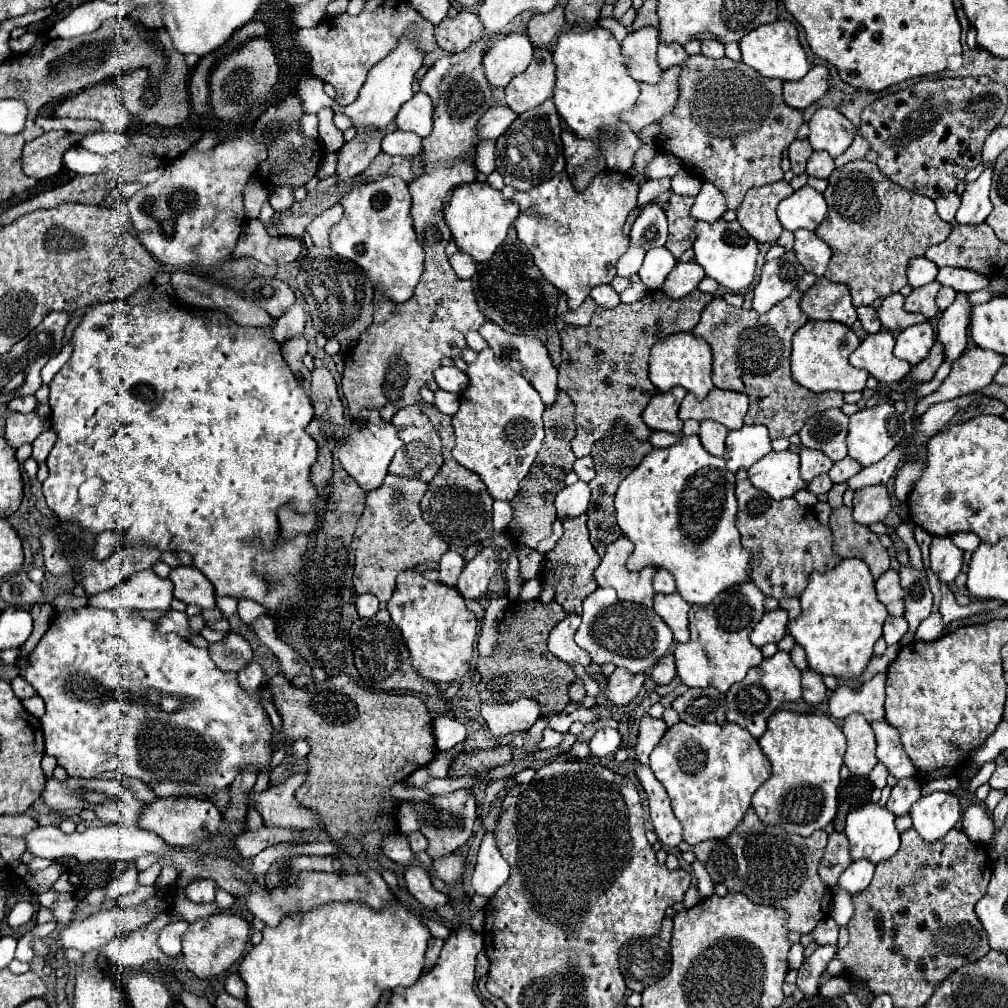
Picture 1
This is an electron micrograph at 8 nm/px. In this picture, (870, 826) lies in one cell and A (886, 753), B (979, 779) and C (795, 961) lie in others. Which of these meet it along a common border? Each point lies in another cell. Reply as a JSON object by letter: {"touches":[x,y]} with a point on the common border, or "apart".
{"A":"apart","B":"apart","C":"apart"}

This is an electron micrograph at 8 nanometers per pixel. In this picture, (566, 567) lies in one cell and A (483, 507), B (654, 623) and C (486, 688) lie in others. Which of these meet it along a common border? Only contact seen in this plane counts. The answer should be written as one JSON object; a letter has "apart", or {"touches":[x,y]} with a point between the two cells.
{"A":"apart","B":{"touches":[585,598]},"C":{"touches":[560,606]}}

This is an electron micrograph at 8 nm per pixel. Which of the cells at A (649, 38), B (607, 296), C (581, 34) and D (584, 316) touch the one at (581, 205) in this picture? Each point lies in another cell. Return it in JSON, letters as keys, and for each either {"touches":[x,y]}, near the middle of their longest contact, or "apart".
{"A":"apart","B":{"touches":[597,285]},"C":{"touches":[617,170]},"D":{"touches":[569,304]}}

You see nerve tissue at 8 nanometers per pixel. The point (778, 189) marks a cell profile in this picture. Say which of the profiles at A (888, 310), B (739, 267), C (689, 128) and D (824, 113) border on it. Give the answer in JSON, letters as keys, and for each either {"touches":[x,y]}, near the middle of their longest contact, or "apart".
{"A":"apart","B":{"touches":[746,231]},"C":{"touches":[756,186]},"D":"apart"}

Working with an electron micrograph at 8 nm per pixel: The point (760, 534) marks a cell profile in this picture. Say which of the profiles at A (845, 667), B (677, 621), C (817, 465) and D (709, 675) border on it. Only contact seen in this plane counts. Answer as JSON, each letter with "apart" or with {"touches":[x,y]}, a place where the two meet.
{"A":{"touches":[817,571]},"B":"apart","C":"apart","D":{"touches":[759,589]}}

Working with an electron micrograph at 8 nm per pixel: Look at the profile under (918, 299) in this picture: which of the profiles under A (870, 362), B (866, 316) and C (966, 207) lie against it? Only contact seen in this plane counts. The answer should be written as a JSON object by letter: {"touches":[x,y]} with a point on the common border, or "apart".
{"A":"apart","B":"apart","C":"apart"}

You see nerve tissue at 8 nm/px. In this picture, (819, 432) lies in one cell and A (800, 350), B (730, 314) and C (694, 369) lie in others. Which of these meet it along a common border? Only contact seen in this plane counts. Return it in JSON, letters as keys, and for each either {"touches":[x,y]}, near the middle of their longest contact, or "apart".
{"A":"apart","B":{"touches":[815,414]},"C":"apart"}

